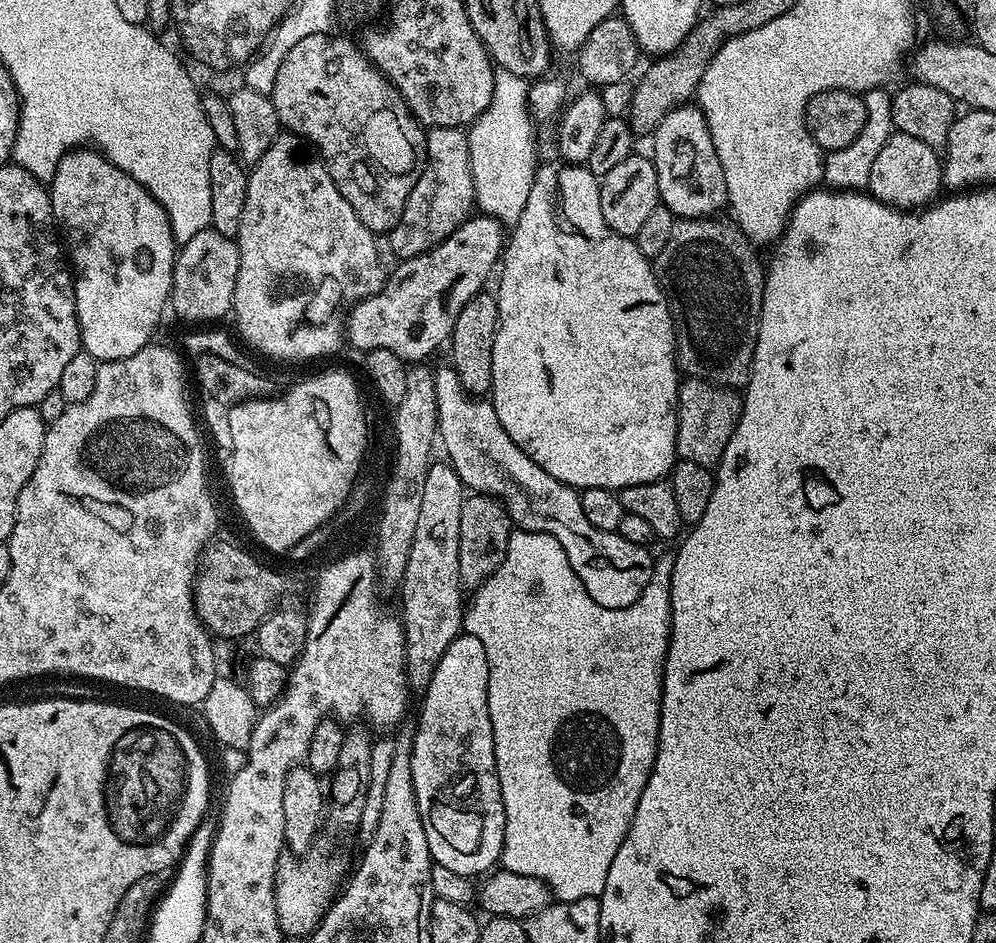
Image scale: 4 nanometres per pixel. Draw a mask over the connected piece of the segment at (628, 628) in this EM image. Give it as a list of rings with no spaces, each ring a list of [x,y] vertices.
[[[523,530],[513,531],[508,549],[506,550],[506,558],[502,558],[502,566],[498,566],[498,570],[494,570],[494,574],[490,574],[490,578],[486,578],[486,582],[471,593],[470,603],[467,605],[464,613],[463,631],[469,636],[476,636],[478,642],[482,642],[482,646],[486,646],[486,662],[490,666],[490,682],[488,683],[488,709],[490,710],[490,726],[494,734],[494,758],[496,759],[496,773],[498,774],[498,782],[502,790],[502,802],[506,810],[506,830],[504,831],[504,855],[502,864],[507,871],[514,874],[526,874],[530,878],[534,878],[541,885],[544,884],[553,892],[555,899],[560,902],[577,900],[578,898],[600,897],[604,893],[606,886],[606,874],[610,874],[610,862],[614,862],[614,854],[618,854],[618,846],[622,846],[622,842],[626,838],[626,834],[630,830],[630,822],[634,818],[634,810],[638,810],[638,798],[642,798],[642,790],[646,786],[646,782],[652,773],[654,766],[654,758],[656,757],[656,743],[658,742],[658,730],[660,729],[660,703],[662,702],[662,678],[664,677],[664,659],[668,653],[668,639],[672,633],[672,611],[670,610],[670,586],[672,585],[672,577],[670,568],[667,563],[655,565],[654,571],[651,573],[649,584],[643,585],[639,596],[635,597],[627,606],[616,606],[620,608],[603,608],[603,603],[594,601],[590,598],[590,594],[582,586],[582,582],[578,578],[578,574],[574,574],[574,570],[570,566],[570,558],[566,558],[566,550],[562,550],[562,546],[554,538],[550,538],[550,534],[538,534],[537,532],[526,532]]]

